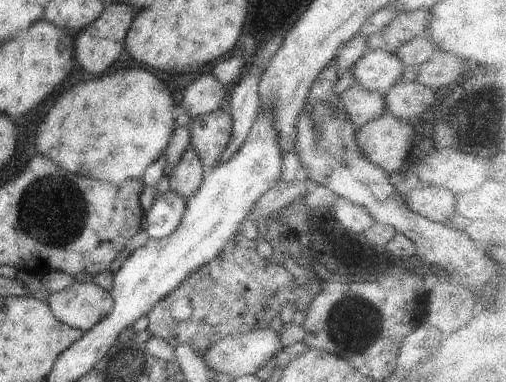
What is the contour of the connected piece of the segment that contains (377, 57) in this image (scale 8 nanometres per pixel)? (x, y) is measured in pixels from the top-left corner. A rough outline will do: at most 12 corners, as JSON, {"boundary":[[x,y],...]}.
{"boundary":[[375,49],[350,71],[365,90],[383,94],[405,66],[393,53]]}

